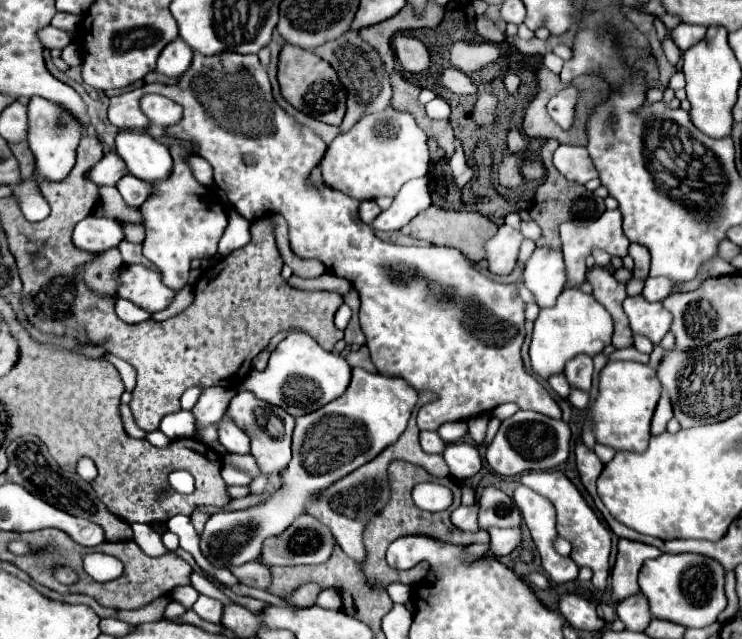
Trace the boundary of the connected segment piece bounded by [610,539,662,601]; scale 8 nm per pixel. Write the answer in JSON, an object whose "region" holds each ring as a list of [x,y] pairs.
{"region":[[[620,539],[618,541],[618,555],[616,555],[616,565],[610,575],[610,587],[612,587],[612,599],[622,601],[634,593],[640,591],[638,587],[638,571],[642,563],[648,557],[658,557],[662,555],[660,549],[630,541],[630,539]]]}

